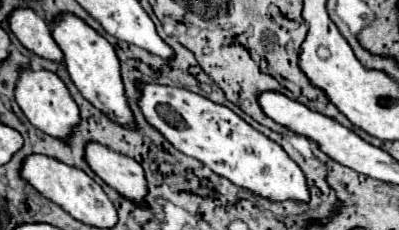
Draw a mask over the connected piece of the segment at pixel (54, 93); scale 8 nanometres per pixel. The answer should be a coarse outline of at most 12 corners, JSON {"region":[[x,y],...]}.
{"region":[[22,71],[16,101],[42,133],[66,141],[78,105],[50,71]]}

